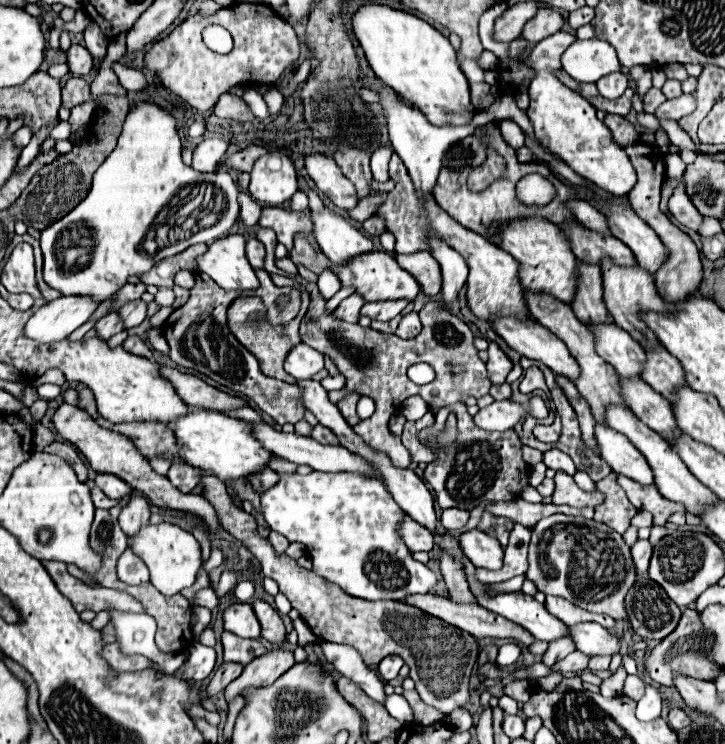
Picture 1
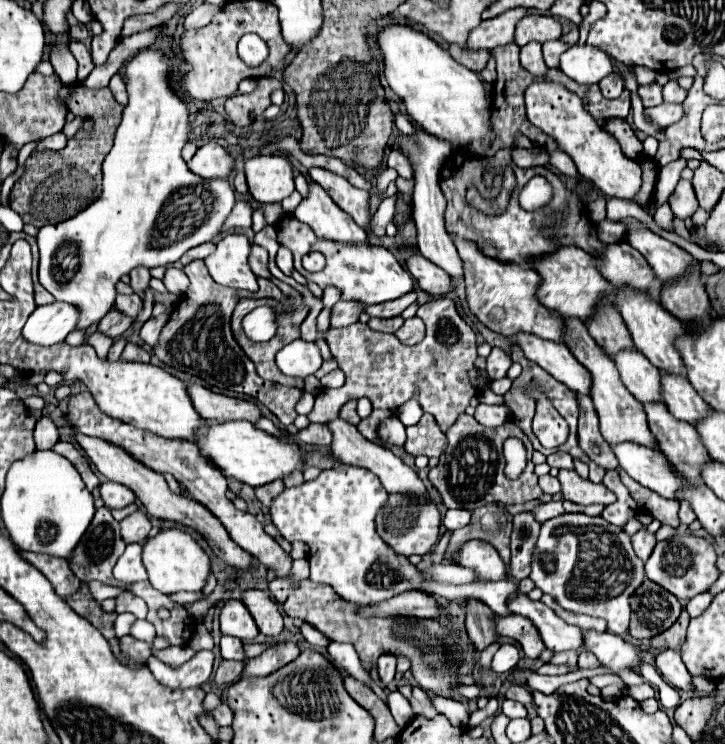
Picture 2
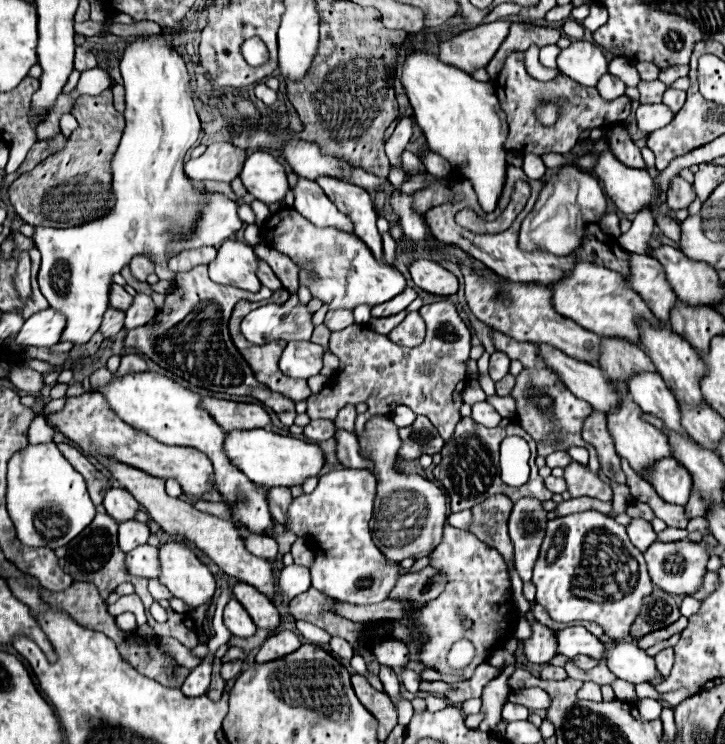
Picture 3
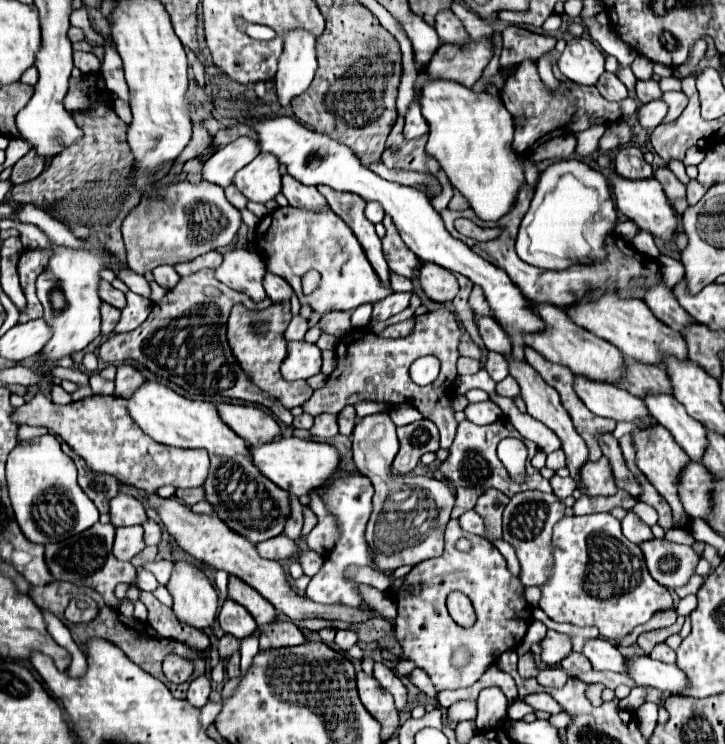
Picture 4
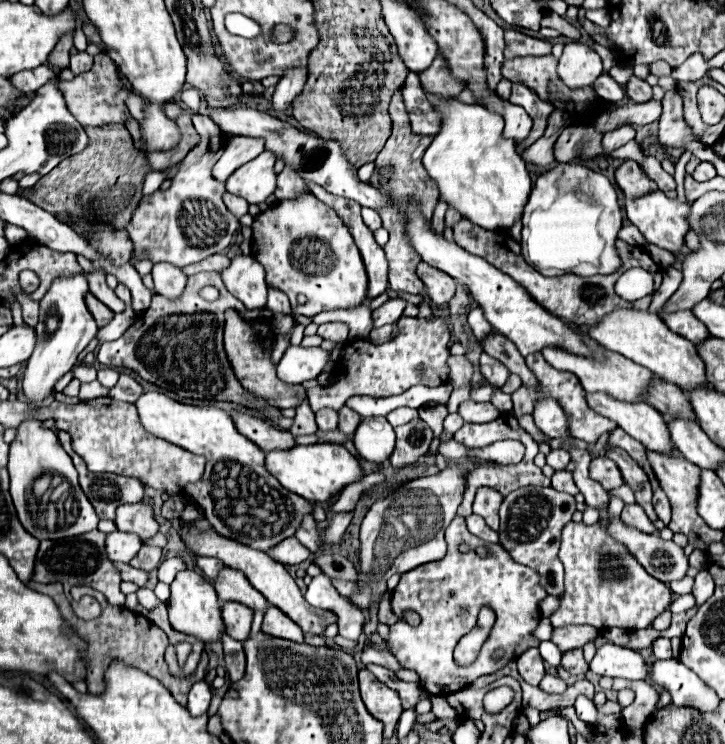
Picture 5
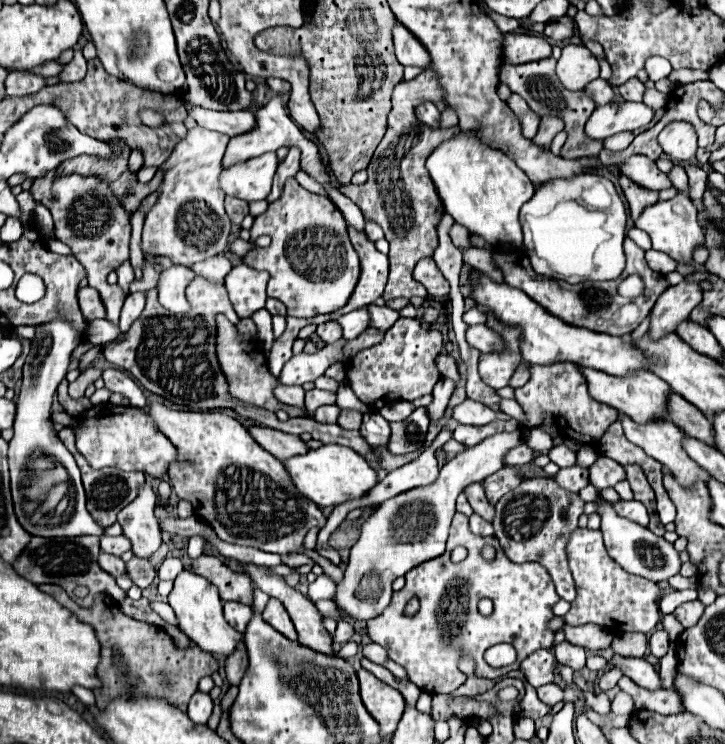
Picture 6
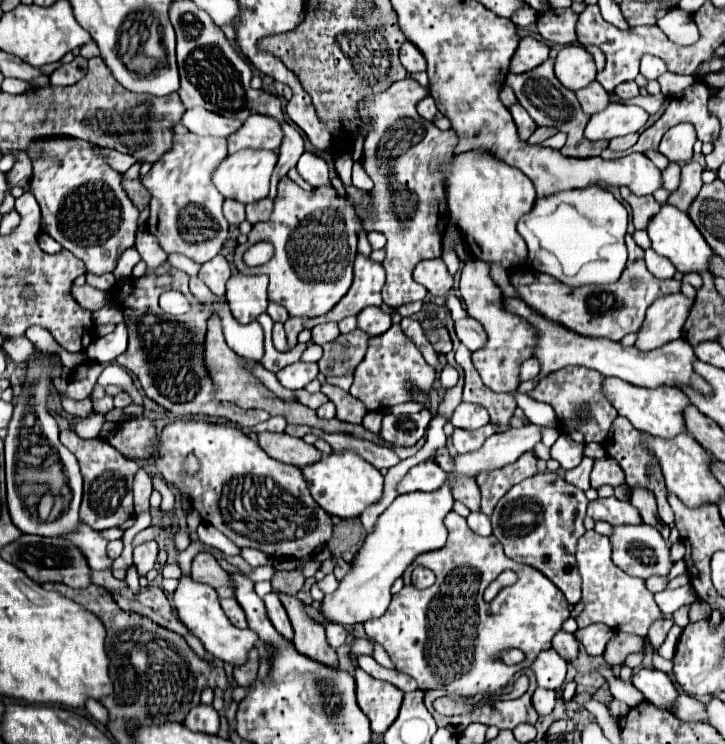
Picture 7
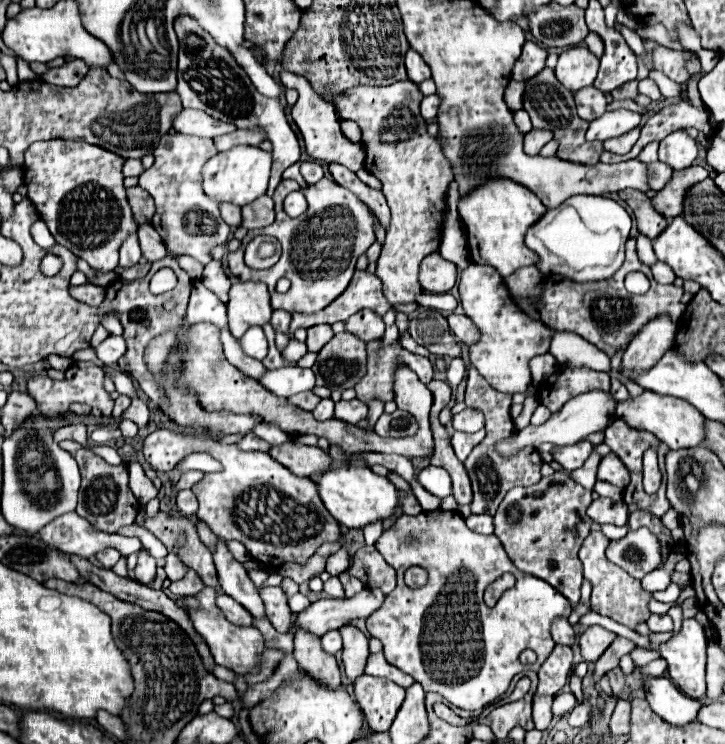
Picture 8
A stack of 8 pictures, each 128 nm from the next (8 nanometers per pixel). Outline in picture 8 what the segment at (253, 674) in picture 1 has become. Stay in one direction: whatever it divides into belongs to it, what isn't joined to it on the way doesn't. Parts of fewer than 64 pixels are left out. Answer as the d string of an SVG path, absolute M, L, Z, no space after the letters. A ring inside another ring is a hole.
M278 586L276 588L262 588L260 596L264 600L266 616L272 622L272 626L278 632L286 634L292 628L292 612L288 608L288 600L286 600L282 588L278 588Z

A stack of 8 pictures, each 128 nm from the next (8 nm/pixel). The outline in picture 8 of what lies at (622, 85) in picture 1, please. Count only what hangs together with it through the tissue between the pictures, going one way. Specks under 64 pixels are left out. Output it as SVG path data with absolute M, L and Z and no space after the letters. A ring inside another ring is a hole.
M594 86L574 92L574 98L576 98L576 106L578 106L578 116L584 120L594 120L606 112L606 106L608 106L606 96L602 90L598 90Z

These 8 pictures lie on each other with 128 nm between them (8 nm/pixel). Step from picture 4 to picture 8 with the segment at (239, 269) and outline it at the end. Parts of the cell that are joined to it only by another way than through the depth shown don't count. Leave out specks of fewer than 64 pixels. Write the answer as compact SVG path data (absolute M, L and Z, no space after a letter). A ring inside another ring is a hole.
M236 282L230 288L228 320L230 332L240 338L248 326L264 326L270 322L270 294L264 282Z

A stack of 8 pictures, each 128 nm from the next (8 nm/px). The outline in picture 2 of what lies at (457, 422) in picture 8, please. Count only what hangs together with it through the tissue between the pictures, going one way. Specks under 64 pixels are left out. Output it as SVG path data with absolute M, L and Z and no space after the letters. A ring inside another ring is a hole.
M478 404L476 406L476 414L474 418L486 426L486 428L498 428L502 424L506 424L510 420L512 412L508 406L500 406L500 404L494 404L494 406L488 406L488 404Z

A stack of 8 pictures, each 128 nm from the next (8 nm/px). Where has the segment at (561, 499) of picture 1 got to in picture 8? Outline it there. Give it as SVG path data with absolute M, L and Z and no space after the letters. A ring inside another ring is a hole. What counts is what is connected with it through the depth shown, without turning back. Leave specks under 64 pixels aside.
M612 452L602 458L596 476L598 476L598 480L610 482L610 484L614 484L618 488L626 488L628 482L630 482L630 472L622 464L622 460L616 454L612 454Z

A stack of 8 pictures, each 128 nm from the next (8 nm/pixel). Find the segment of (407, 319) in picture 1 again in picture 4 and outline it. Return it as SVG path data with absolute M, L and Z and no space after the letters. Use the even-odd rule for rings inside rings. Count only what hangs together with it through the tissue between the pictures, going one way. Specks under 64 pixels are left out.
M412 316L412 318L404 320L404 322L392 324L392 326L384 328L384 332L380 332L378 336L382 336L382 338L406 338L406 336L410 336L410 334L412 334L414 320L416 320L416 316Z

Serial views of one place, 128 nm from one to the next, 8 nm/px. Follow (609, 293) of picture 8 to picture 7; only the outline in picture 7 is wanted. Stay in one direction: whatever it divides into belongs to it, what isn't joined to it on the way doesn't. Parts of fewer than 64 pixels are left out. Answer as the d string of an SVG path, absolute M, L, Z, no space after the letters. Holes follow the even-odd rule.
M630 234L626 236L626 246L628 246L628 262L620 280L614 284L600 284L600 286L590 284L590 286L570 288L548 274L534 272L528 264L510 268L510 284L518 290L520 298L526 304L530 304L534 310L544 314L546 318L562 324L564 328L574 330L582 336L610 338L618 342L622 340L622 336L640 330L646 316L646 308L652 302L656 302L660 294L674 294L676 290L680 290L678 280L658 280L658 278L652 278L652 274L648 274L644 266L644 250L636 246ZM632 280L636 280L636 284L632 284Z

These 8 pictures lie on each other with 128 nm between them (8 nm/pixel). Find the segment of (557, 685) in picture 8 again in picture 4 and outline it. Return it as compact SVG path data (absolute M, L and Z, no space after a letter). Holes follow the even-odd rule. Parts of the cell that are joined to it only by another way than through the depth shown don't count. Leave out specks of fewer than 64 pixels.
M530 652L524 654L524 656L518 660L518 672L520 672L520 676L524 676L524 678L536 678L538 670L536 670L536 664L534 664L534 656L532 656Z

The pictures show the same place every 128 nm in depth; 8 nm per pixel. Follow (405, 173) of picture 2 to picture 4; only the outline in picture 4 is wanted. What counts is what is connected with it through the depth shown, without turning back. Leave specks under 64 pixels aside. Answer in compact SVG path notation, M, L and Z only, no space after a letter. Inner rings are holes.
M412 102L410 104L410 110L406 114L406 122L404 122L404 138L412 140L412 138L420 138L422 134L428 132L428 124L424 120L424 116L420 114L420 104L418 102Z

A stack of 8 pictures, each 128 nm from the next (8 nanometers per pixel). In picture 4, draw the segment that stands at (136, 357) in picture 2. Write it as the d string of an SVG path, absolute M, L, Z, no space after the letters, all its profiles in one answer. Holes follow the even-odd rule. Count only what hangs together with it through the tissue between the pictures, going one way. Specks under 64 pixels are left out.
M122 364L118 366L118 374L116 374L116 396L126 398L128 394L132 394L132 390L136 390L136 386L140 386L146 378L142 376L140 370L136 370L134 366Z

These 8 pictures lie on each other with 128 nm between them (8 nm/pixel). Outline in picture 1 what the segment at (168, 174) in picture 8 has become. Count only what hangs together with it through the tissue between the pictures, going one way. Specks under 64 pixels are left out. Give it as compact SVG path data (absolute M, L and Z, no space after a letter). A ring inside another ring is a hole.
M240 194L240 222L246 226L254 226L260 220L262 206L258 202L252 202L248 194ZM140 282L140 284L124 284L116 294L114 294L114 304L110 308L110 312L118 312L124 304L132 302L132 300L138 300L142 294L146 292L146 284Z

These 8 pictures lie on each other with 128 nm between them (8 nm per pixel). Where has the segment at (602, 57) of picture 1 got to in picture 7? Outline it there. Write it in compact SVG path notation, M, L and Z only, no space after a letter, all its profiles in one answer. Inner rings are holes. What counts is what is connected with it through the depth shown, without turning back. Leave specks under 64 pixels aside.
M566 46L558 52L554 64L556 78L568 90L580 90L596 80L596 66L592 54L582 46Z

